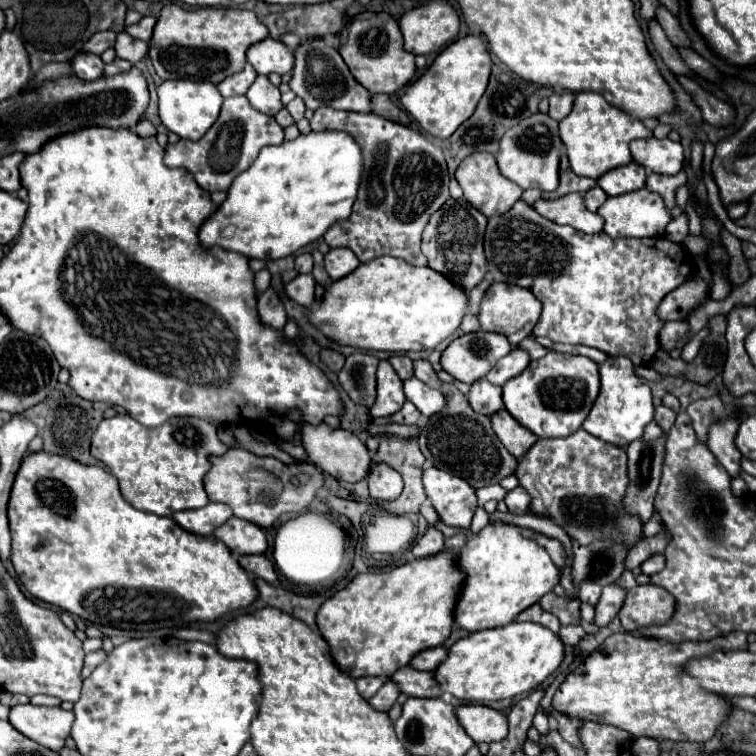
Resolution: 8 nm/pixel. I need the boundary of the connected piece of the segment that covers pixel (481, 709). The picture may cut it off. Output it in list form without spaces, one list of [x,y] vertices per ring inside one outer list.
[[[467,704],[457,708],[457,718],[465,732],[479,742],[497,742],[507,736],[507,718],[505,714],[485,706],[485,704]]]

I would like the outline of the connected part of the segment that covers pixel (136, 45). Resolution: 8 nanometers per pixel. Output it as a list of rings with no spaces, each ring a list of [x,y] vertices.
[[[119,32],[119,34],[117,34],[115,52],[117,52],[119,58],[129,60],[131,64],[135,64],[135,62],[139,62],[141,58],[145,58],[147,50],[149,50],[149,44],[147,44],[147,42],[135,40],[135,38],[131,38],[127,32]]]

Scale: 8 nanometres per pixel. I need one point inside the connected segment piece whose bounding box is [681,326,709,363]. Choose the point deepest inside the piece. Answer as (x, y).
(690, 350)

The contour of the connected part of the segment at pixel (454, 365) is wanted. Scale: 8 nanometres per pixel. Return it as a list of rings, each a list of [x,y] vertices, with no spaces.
[[[471,332],[455,338],[441,354],[441,366],[455,380],[473,384],[483,378],[505,354],[511,344],[505,336],[495,332]]]

